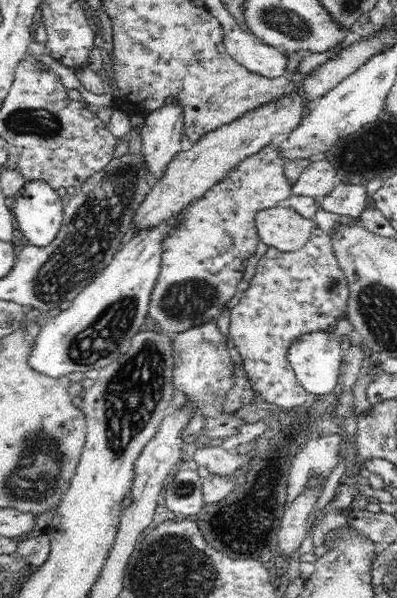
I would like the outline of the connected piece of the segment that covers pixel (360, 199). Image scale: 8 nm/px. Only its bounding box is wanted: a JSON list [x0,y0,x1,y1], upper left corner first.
[320,182,371,219]

